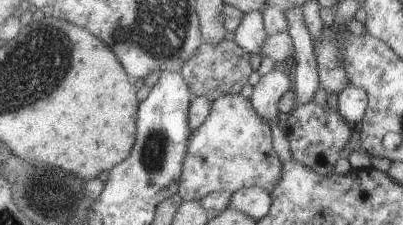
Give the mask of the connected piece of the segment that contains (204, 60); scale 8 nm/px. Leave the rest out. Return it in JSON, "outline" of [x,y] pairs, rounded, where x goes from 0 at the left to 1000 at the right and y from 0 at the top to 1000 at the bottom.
{"outline":[[[566,173],[546,191],[501,187],[491,227],[452,293],[449,329],[467,364],[476,431],[514,431],[524,458],[563,413],[591,413],[625,333],[625,298],[615,271],[620,231],[600,218],[581,182]]]}

